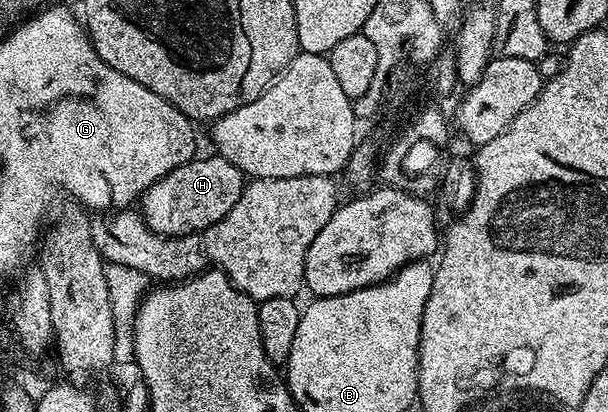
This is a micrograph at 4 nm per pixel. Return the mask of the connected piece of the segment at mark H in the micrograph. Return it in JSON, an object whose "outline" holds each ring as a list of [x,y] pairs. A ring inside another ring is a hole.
{"outline":[[[211,154],[207,160],[191,158],[179,168],[174,168],[167,176],[160,178],[140,197],[142,219],[156,234],[167,238],[193,236],[211,228],[240,198],[244,187],[242,172],[232,166],[223,156]]]}

